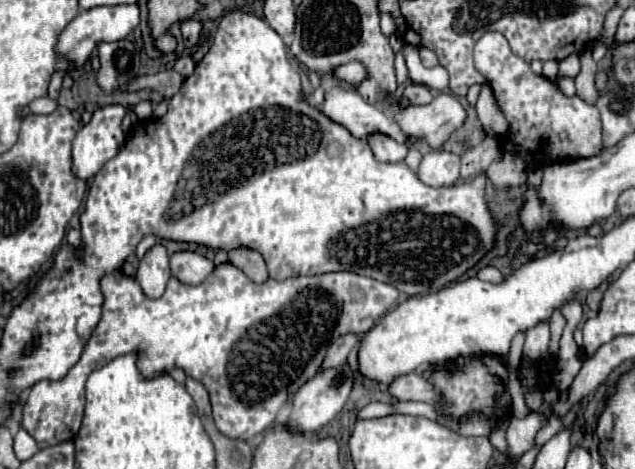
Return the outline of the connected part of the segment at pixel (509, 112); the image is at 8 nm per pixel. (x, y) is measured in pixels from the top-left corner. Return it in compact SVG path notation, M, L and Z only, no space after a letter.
M486 32L476 42L474 64L488 78L494 98L510 124L508 134L500 142L502 152L516 154L528 170L598 156L604 150L598 108L578 96L564 96L556 82L534 74L530 64L510 50L500 32Z

